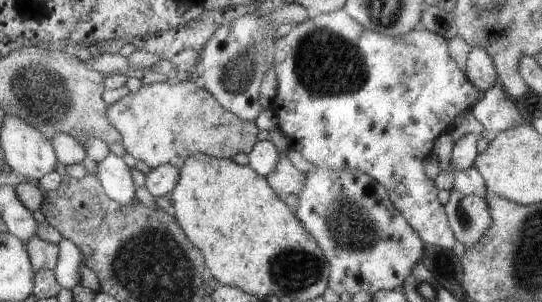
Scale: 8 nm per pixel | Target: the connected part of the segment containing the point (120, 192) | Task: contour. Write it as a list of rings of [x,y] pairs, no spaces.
[[[108,153],[96,163],[96,178],[104,194],[120,204],[132,204],[135,201],[136,187],[130,177],[130,167],[126,166],[122,157]]]

